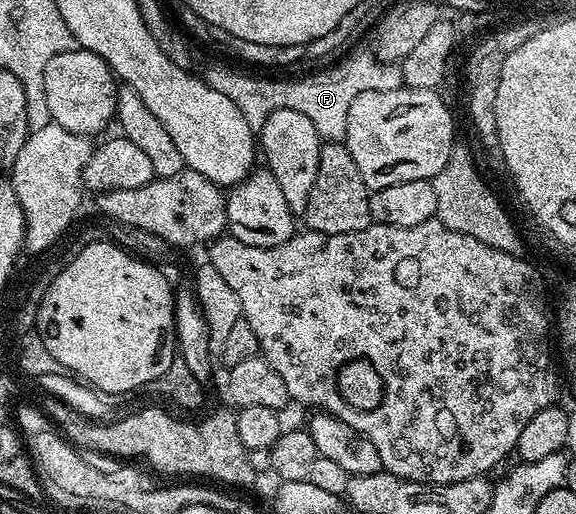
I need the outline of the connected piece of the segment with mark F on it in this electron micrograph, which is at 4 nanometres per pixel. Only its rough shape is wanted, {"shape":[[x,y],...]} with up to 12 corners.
{"shape":[[370,49],[282,82],[213,67],[205,81],[253,128],[273,112],[343,142],[361,92],[397,90],[402,65]]}

